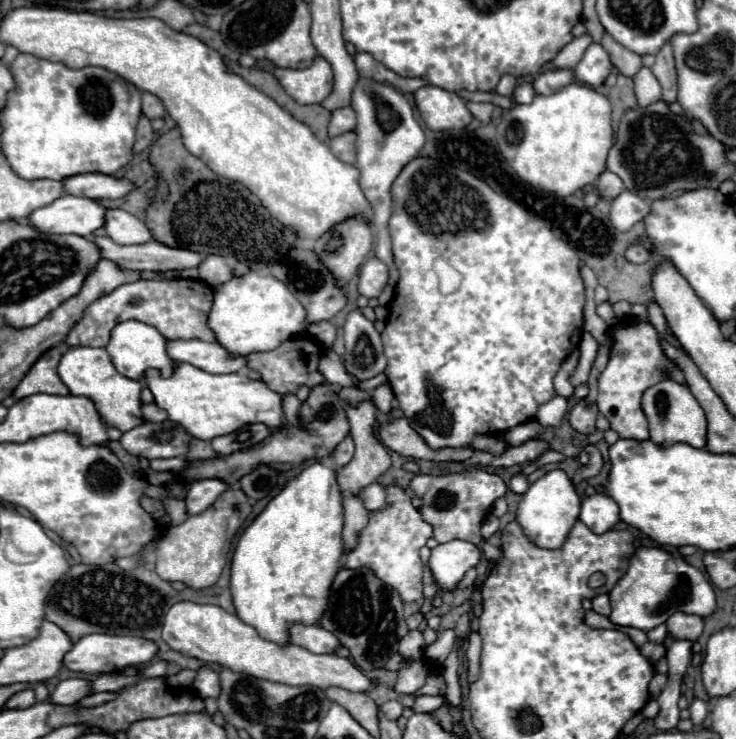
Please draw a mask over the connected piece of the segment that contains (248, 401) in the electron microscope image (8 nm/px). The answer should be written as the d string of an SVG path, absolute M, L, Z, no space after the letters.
M188 363L176 365L176 375L172 379L160 379L156 371L148 371L146 385L150 387L156 405L168 411L168 417L180 423L196 439L214 439L218 435L228 435L244 425L264 423L270 429L280 429L284 425L284 395L272 391L264 381L256 381L238 373L232 375L212 375Z

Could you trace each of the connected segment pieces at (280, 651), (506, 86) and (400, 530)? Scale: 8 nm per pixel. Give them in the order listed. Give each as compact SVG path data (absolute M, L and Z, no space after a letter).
M190 601L176 603L164 617L162 627L164 641L186 657L196 657L206 663L218 663L232 671L240 671L258 679L284 683L284 685L312 685L318 689L340 687L352 693L368 693L376 683L366 677L366 673L356 667L350 659L338 655L316 655L298 645L280 647L262 639L254 627L242 623L236 615L226 613L216 605L198 605Z
M504 75L504 77L500 79L498 87L496 87L496 93L510 97L510 95L514 93L514 89L516 89L516 83L518 83L518 79L516 79L514 75Z
M394 485L384 487L388 505L382 511L370 511L368 525L358 533L358 545L344 553L346 569L370 569L380 581L394 587L400 593L404 603L418 601L422 597L422 559L420 549L426 545L430 537L434 537L434 529L426 523L420 511L412 505L410 495Z

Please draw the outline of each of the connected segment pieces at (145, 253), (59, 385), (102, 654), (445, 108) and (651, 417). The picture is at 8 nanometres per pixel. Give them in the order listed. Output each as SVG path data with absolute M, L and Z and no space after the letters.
M92 237L96 243L100 243L100 251L104 251L104 259L110 259L118 263L122 269L134 269L134 271L172 271L172 269L188 269L198 267L204 259L200 253L168 247L160 241L144 243L144 245L118 245L108 237Z
M48 349L26 373L20 385L14 389L14 399L24 399L34 393L52 393L52 395L68 395L70 389L58 377L58 363L62 359L62 349Z
M86 635L84 639L76 641L74 647L68 651L64 657L64 665L76 673L84 675L102 675L102 673L112 673L120 671L124 667L138 667L138 665L148 665L158 653L158 645L150 639L140 639L140 637L130 637L130 635Z
M424 85L414 93L414 99L424 123L434 131L464 129L474 119L466 101L440 87Z
M664 381L658 383L656 387L650 387L642 399L642 411L646 413L650 425L650 441L654 445L672 447L676 443L688 443L696 449L706 447L706 435L708 435L706 415L686 385L680 385L676 381Z

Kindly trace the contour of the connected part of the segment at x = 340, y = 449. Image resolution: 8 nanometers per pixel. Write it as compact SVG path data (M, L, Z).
M346 437L346 439L334 449L332 459L334 459L334 463L336 463L338 467L344 467L344 465L348 465L348 463L352 461L352 457L354 457L354 441L352 441L352 437Z

